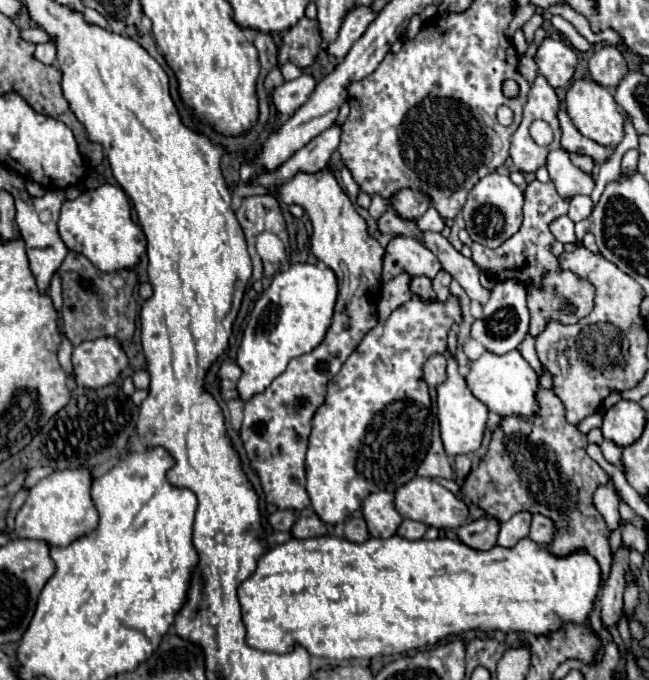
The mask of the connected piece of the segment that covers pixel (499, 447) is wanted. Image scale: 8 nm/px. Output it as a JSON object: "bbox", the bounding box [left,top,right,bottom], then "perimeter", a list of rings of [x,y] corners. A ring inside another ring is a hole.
{"bbox":[463,388,611,582],"perimeter":[[[539,388],[537,406],[539,410],[531,416],[501,418],[501,424],[493,430],[485,458],[465,478],[463,492],[477,508],[499,522],[507,522],[515,512],[523,510],[551,518],[555,536],[549,552],[555,556],[569,556],[569,552],[577,552],[577,548],[589,552],[601,568],[601,582],[605,582],[611,568],[609,530],[593,506],[593,492],[605,484],[609,476],[587,456],[585,434],[565,420],[563,404],[551,390]]]}

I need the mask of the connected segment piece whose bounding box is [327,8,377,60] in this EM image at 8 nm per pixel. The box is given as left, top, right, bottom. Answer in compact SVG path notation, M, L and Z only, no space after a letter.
M353 8L341 22L339 34L333 42L327 44L327 54L331 58L345 58L347 52L351 50L351 46L363 36L363 32L367 30L367 26L375 20L375 12L371 12L369 8Z

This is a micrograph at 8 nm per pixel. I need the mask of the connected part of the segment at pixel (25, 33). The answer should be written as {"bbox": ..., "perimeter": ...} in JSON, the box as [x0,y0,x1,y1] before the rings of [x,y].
{"bbox":[21,28,51,44],"perimeter":[[[25,28],[25,30],[21,30],[21,36],[33,44],[43,44],[43,42],[51,40],[51,36],[43,28]]]}

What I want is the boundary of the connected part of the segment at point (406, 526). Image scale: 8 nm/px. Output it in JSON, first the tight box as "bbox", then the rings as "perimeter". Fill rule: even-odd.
{"bbox":[397,520,427,540],"perimeter":[[[403,520],[403,524],[397,530],[397,534],[407,540],[419,540],[425,536],[425,532],[427,532],[427,526],[423,522],[415,522],[415,520]]]}

